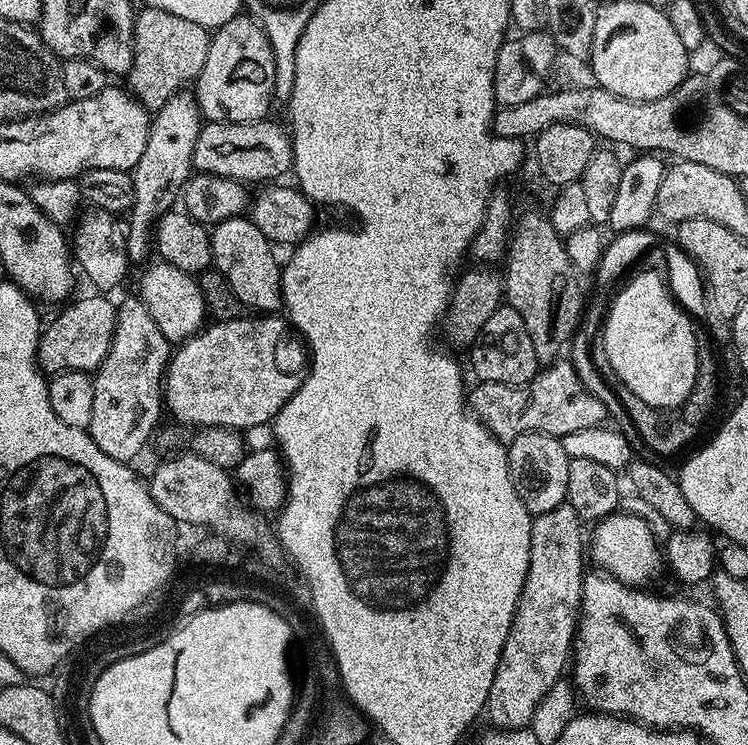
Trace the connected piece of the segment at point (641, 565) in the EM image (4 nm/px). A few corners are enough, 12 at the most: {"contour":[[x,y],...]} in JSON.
{"contour":[[617,510],[590,532],[590,560],[623,584],[662,568],[656,535]]}

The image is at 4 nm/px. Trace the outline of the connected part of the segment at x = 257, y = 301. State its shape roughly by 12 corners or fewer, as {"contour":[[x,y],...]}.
{"contour":[[235,216],[211,229],[212,262],[245,309],[282,304],[274,245]]}

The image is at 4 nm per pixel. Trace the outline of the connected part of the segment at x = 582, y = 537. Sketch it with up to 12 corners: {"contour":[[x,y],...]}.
{"contour":[[533,519],[526,582],[486,705],[529,727],[569,667],[586,532]]}

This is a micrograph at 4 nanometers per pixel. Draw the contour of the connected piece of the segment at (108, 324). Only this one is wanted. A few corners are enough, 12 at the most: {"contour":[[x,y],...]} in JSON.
{"contour":[[107,295],[73,299],[36,351],[45,373],[92,374],[114,338]]}

